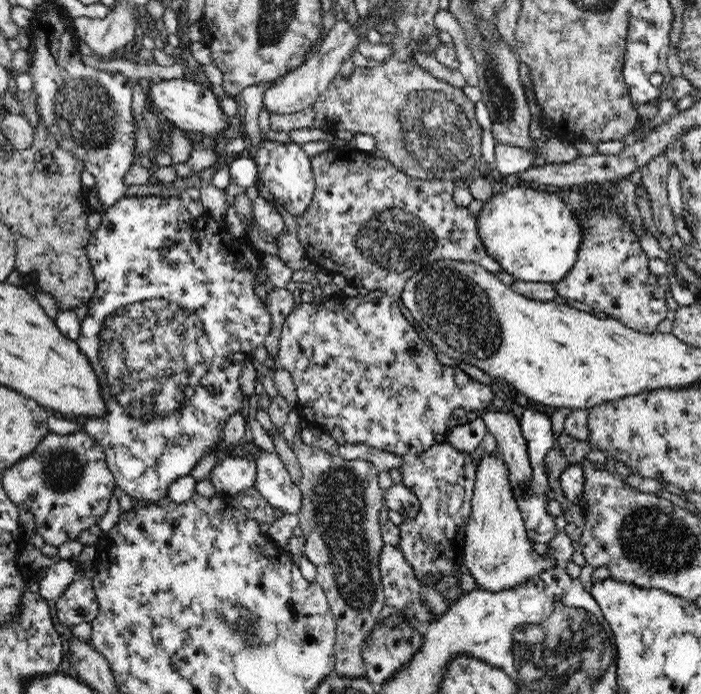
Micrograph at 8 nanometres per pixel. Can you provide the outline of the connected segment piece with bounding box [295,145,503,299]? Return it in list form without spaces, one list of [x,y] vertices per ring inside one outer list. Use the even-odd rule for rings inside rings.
[[[334,145],[332,148],[320,152],[312,157],[311,167],[315,179],[315,192],[312,196],[312,202],[308,206],[308,210],[304,212],[304,216],[295,218],[297,222],[297,237],[304,252],[310,262],[314,262],[322,271],[327,271],[333,275],[342,274],[353,283],[356,288],[367,288],[369,291],[382,290],[388,296],[398,299],[402,291],[405,289],[406,281],[413,275],[427,267],[434,261],[439,260],[456,260],[464,262],[478,263],[487,271],[496,273],[502,272],[502,266],[488,254],[486,247],[482,245],[482,239],[478,237],[478,225],[476,225],[476,216],[470,213],[468,207],[457,206],[452,199],[455,183],[452,180],[421,180],[420,178],[411,178],[404,171],[394,166],[388,159],[374,156],[373,152],[366,152],[354,148],[349,148],[344,145]]]

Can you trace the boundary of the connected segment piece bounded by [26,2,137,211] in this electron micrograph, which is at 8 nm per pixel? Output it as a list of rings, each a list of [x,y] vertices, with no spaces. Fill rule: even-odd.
[[[52,2],[38,6],[30,22],[31,44],[33,58],[26,74],[32,77],[33,89],[37,95],[37,109],[40,119],[44,121],[49,136],[56,139],[58,147],[71,152],[80,159],[90,174],[96,179],[96,194],[103,210],[116,204],[124,195],[127,187],[124,185],[125,174],[130,165],[136,162],[134,157],[134,131],[137,123],[132,115],[132,81],[122,74],[112,75],[104,70],[95,70],[82,63],[82,54],[78,50],[78,36],[75,34],[73,21],[67,13],[57,8]]]

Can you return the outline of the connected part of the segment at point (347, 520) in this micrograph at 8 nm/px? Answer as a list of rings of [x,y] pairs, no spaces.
[[[296,434],[292,449],[302,470],[298,485],[302,493],[302,508],[297,515],[300,520],[298,527],[306,539],[303,556],[316,566],[315,582],[324,590],[336,623],[334,673],[348,678],[362,678],[366,674],[362,644],[374,628],[386,600],[380,572],[380,554],[386,546],[378,520],[385,493],[378,485],[380,471],[364,458],[342,458],[322,451],[315,445],[306,445],[299,434]]]

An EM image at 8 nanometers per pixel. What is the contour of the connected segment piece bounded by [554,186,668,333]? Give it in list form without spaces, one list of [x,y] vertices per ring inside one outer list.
[[[586,186],[581,191],[603,210],[585,213],[572,210],[582,227],[582,244],[578,260],[568,276],[554,283],[557,294],[584,302],[596,314],[614,318],[636,332],[655,333],[658,324],[668,318],[668,306],[664,286],[658,285],[658,277],[648,269],[651,258],[641,249],[638,236],[627,225],[627,220],[623,220],[600,190],[593,192]]]

